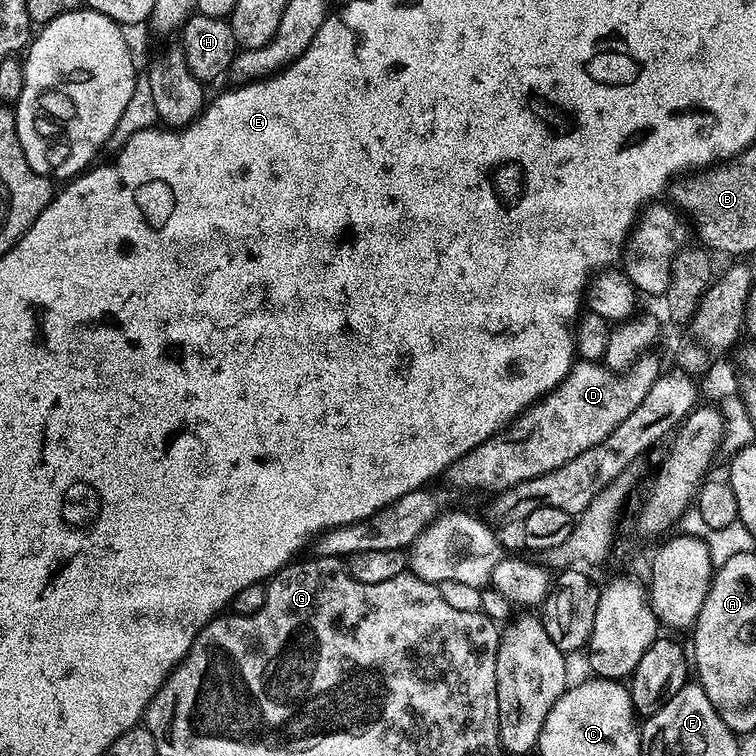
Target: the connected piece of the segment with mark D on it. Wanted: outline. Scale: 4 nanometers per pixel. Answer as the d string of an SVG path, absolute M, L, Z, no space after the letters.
M646 354L635 367L623 374L612 373L603 363L580 360L573 363L566 378L548 395L537 400L497 436L474 446L446 473L460 488L486 488L499 494L515 484L550 474L558 466L566 466L570 458L578 458L582 450L598 446L630 414L658 379L662 365Z

